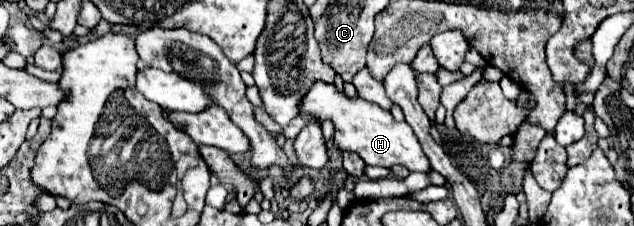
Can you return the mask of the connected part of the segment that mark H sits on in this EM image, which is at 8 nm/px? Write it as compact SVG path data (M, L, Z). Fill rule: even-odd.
M316 81L312 89L302 97L298 105L300 117L314 117L314 123L332 121L334 123L334 145L340 151L358 153L366 165L380 165L380 167L394 167L404 165L410 171L430 171L430 161L424 155L418 137L414 135L412 127L408 123L398 123L394 117L384 111L380 105L360 99L360 97L348 97L346 93L338 91L334 83Z

